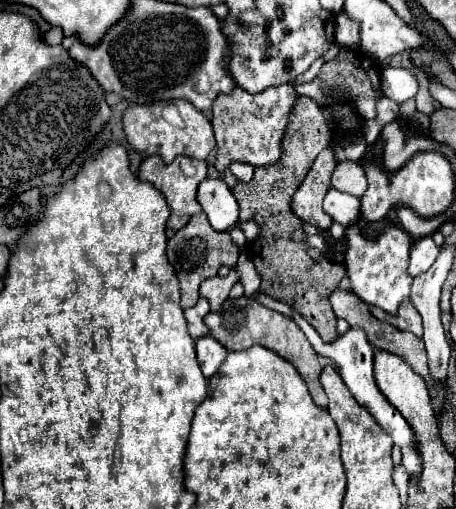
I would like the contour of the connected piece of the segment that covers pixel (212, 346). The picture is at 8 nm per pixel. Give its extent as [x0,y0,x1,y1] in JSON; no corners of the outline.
[196,335,228,379]

